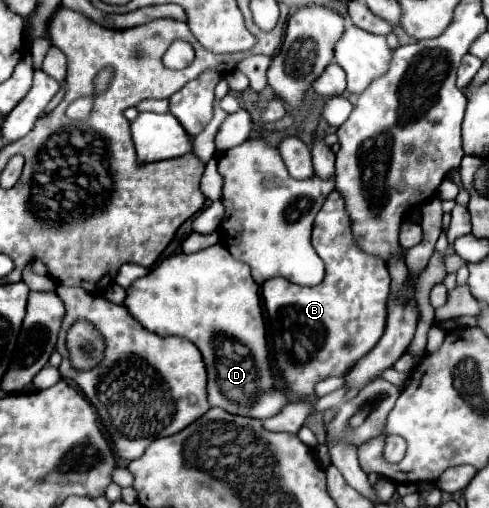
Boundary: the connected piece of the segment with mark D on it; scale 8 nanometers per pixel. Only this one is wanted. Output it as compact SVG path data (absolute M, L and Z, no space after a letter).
M222 243L192 255L176 253L166 257L150 269L148 277L134 281L126 293L126 309L144 329L162 337L184 337L200 349L208 369L208 401L212 407L222 407L232 415L262 421L278 415L290 403L290 395L284 391L284 377L276 375L271 366L269 331L262 315L258 285L254 283L248 265L236 261Z

